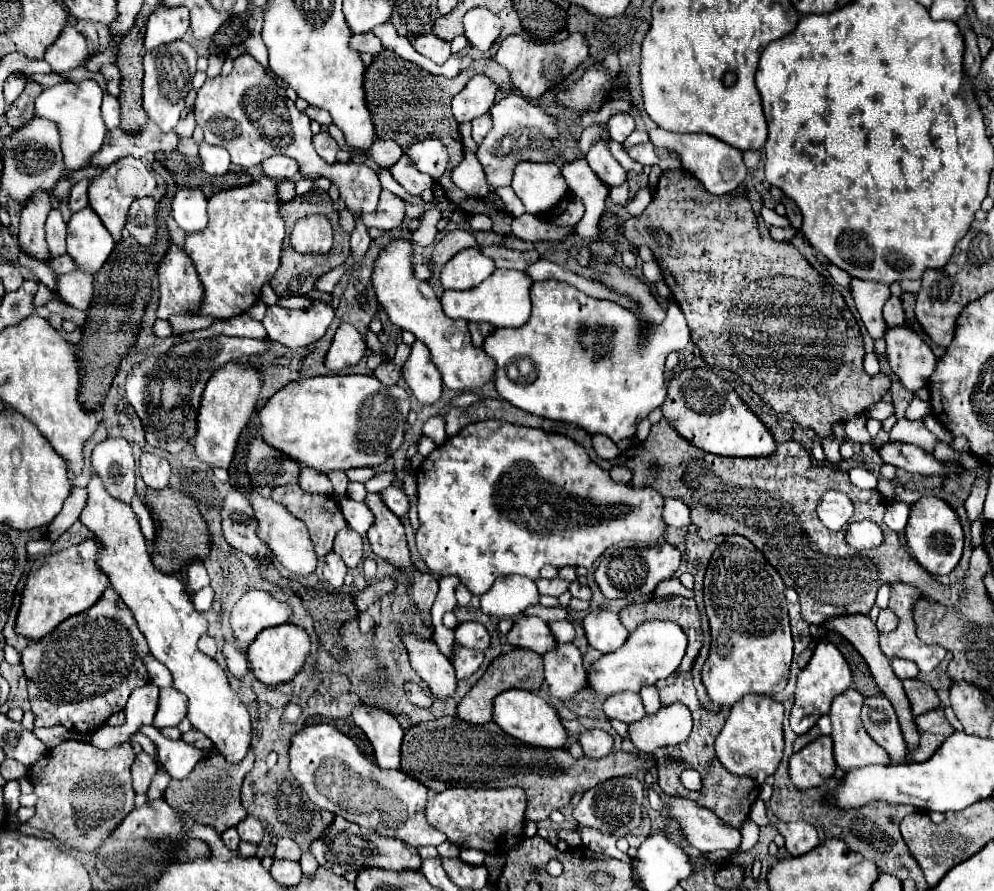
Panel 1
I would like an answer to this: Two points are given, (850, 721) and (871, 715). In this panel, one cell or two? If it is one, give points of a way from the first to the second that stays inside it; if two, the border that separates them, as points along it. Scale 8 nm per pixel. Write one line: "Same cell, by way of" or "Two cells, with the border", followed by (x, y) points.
Two cells, with the border (865, 697), (861, 711), (863, 727), (866, 729), (866, 732), (870, 735), (870, 738), (874, 740), (876, 744), (879, 744), (890, 755), (891, 763)

